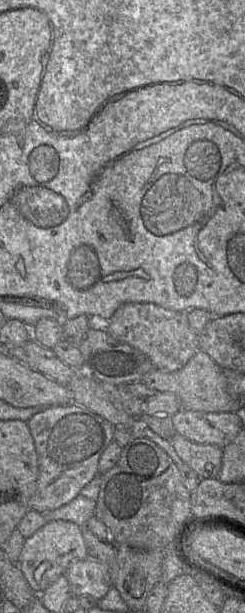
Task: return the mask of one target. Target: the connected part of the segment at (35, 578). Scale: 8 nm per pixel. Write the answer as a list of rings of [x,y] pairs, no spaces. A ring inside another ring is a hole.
[[[58,519],[47,522],[31,537],[25,539],[18,565],[31,588],[41,594],[59,576],[65,574],[73,561],[87,558],[89,557],[83,528],[74,522]]]

